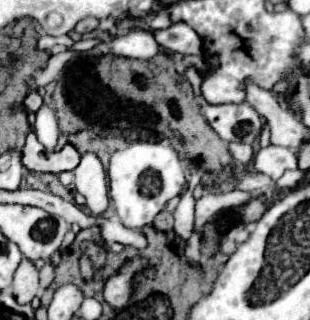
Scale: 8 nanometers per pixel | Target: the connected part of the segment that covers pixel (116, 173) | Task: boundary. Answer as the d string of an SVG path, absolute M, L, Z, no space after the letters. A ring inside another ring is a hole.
M135 141L127 149L111 153L109 165L109 195L121 223L129 229L143 229L153 223L169 199L179 195L185 185L183 165L171 144L163 141Z

